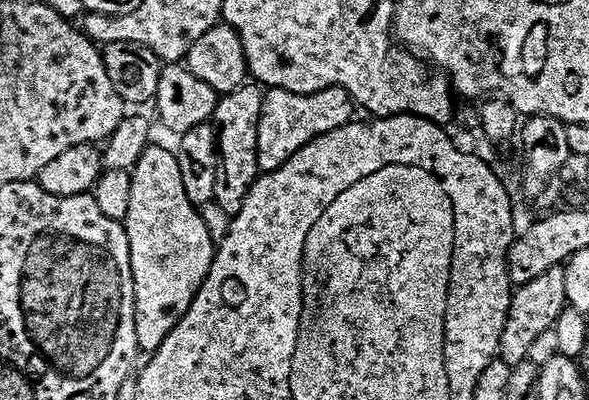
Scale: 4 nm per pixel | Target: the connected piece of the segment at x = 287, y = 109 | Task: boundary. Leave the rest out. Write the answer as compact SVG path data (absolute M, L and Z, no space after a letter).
M328 86L319 92L300 94L269 88L261 100L261 115L257 129L257 168L268 172L278 170L296 150L303 148L311 139L320 134L346 126L354 117L354 103L349 93L341 86Z

